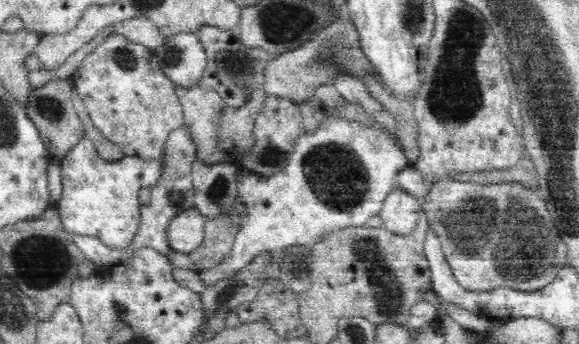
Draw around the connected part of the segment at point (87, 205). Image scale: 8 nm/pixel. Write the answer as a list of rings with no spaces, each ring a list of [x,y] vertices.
[[[85,132],[78,137],[78,141],[60,159],[62,197],[59,207],[59,217],[63,227],[69,231],[82,233],[84,235],[94,235],[99,237],[108,245],[124,245],[138,223],[136,218],[136,207],[139,205],[137,192],[140,188],[148,188],[158,173],[157,160],[146,161],[138,156],[127,156],[116,158],[115,160],[104,159],[96,149],[94,141]]]

